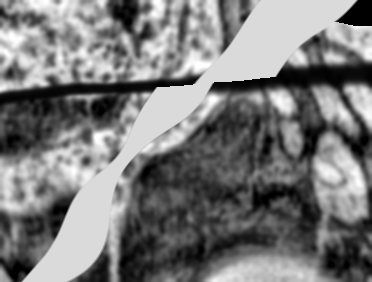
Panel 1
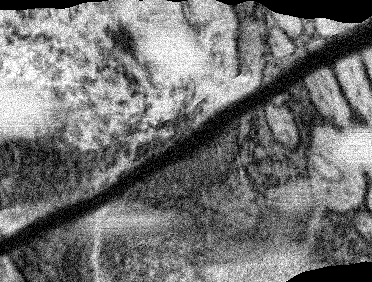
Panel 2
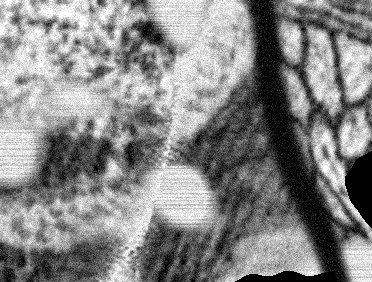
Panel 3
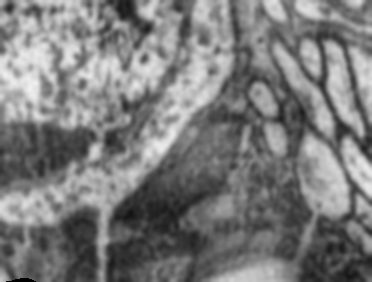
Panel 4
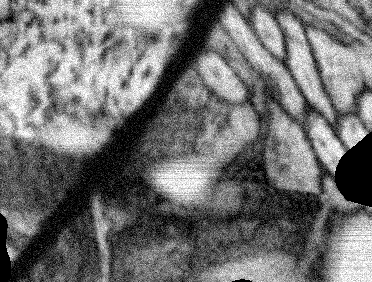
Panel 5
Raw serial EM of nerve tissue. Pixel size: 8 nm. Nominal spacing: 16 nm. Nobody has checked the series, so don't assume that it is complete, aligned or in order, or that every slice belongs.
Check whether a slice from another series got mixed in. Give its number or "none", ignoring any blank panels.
none

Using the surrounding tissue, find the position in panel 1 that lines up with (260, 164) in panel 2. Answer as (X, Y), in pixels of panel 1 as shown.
(269, 178)

